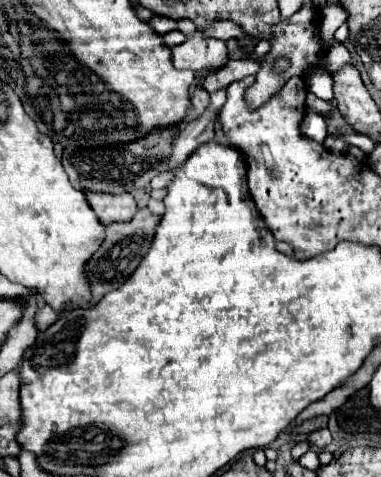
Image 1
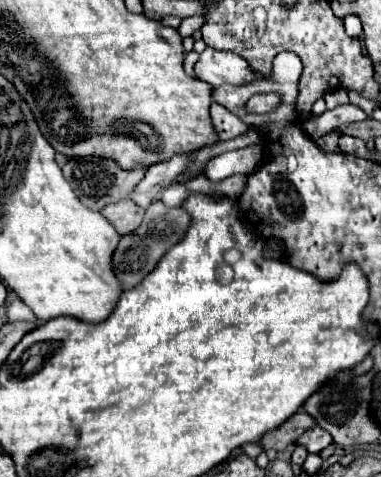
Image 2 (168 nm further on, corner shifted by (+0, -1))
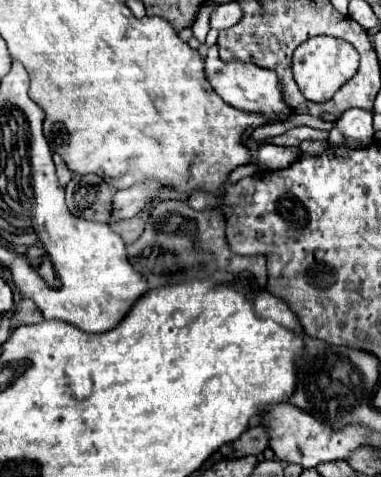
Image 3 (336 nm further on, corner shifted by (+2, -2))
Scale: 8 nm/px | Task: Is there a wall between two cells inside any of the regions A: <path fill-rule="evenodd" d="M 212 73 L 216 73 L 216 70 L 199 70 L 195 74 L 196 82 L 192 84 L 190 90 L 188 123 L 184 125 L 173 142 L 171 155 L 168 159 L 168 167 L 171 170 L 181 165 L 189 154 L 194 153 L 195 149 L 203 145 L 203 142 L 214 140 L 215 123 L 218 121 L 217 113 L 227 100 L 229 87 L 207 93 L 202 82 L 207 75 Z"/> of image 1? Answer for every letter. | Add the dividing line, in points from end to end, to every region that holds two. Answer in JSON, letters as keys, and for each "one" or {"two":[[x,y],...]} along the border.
{"A":{"two":[[210,93],[209,100],[201,114],[188,120]]}}

